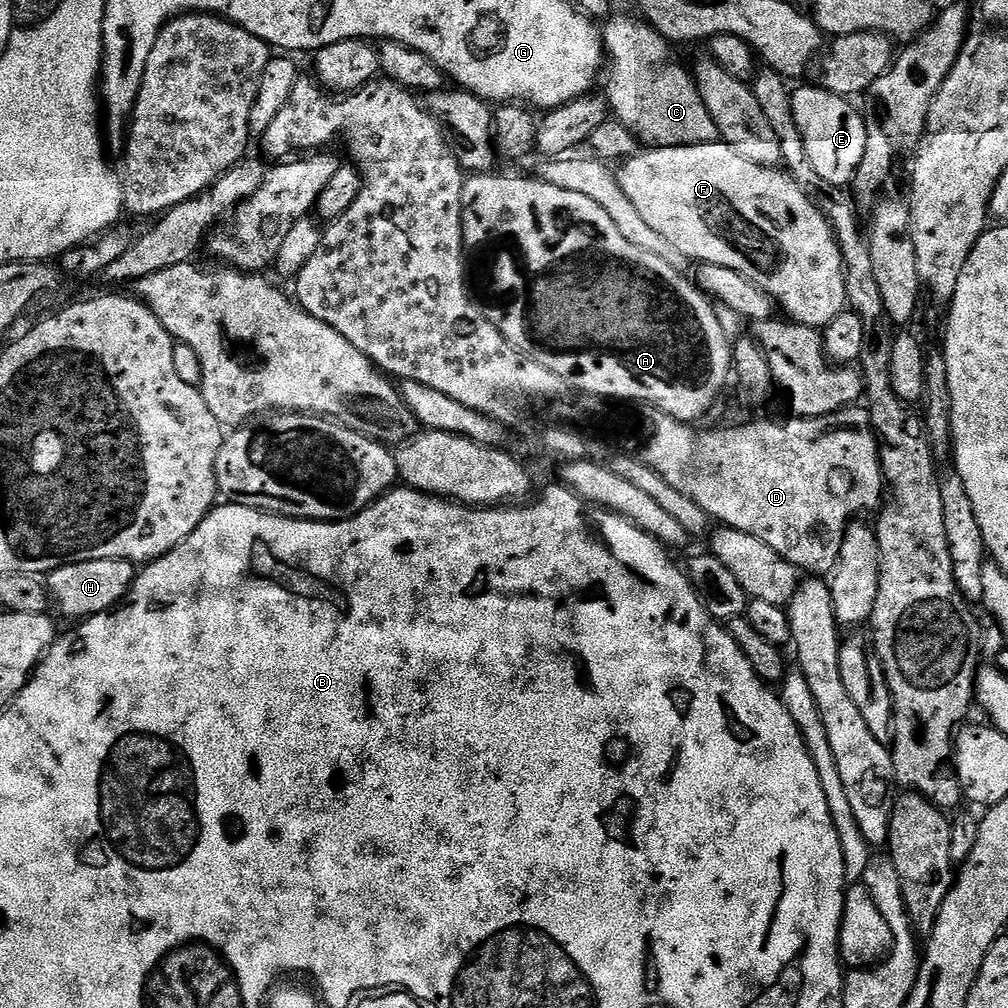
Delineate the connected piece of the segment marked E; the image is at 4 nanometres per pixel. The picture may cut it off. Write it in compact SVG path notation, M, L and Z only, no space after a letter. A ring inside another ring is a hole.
M800 88L792 92L794 122L802 134L808 161L812 169L826 182L844 188L856 178L856 171L866 154L868 121L865 113L855 108L851 99L839 96L825 88Z

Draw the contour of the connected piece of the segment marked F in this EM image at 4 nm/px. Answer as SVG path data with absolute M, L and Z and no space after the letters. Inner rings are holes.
M715 142L682 145L678 148L644 150L623 161L621 168L624 169L619 169L618 179L626 198L630 198L630 202L634 202L634 210L638 210L638 214L642 214L646 226L650 226L650 230L658 230L658 234L662 234L662 238L666 238L666 242L670 242L676 247L677 253L689 252L700 264L717 264L726 266L730 270L738 270L738 274L750 278L750 282L754 282L766 294L770 294L776 301L779 311L793 324L805 324L811 328L823 330L848 308L844 258L838 238L832 229L832 223L825 218L824 211L816 205L816 201L808 196L808 192L797 182L796 177L783 167L750 162L750 158L742 158L742 154L738 154L738 150L734 150L728 144Z

